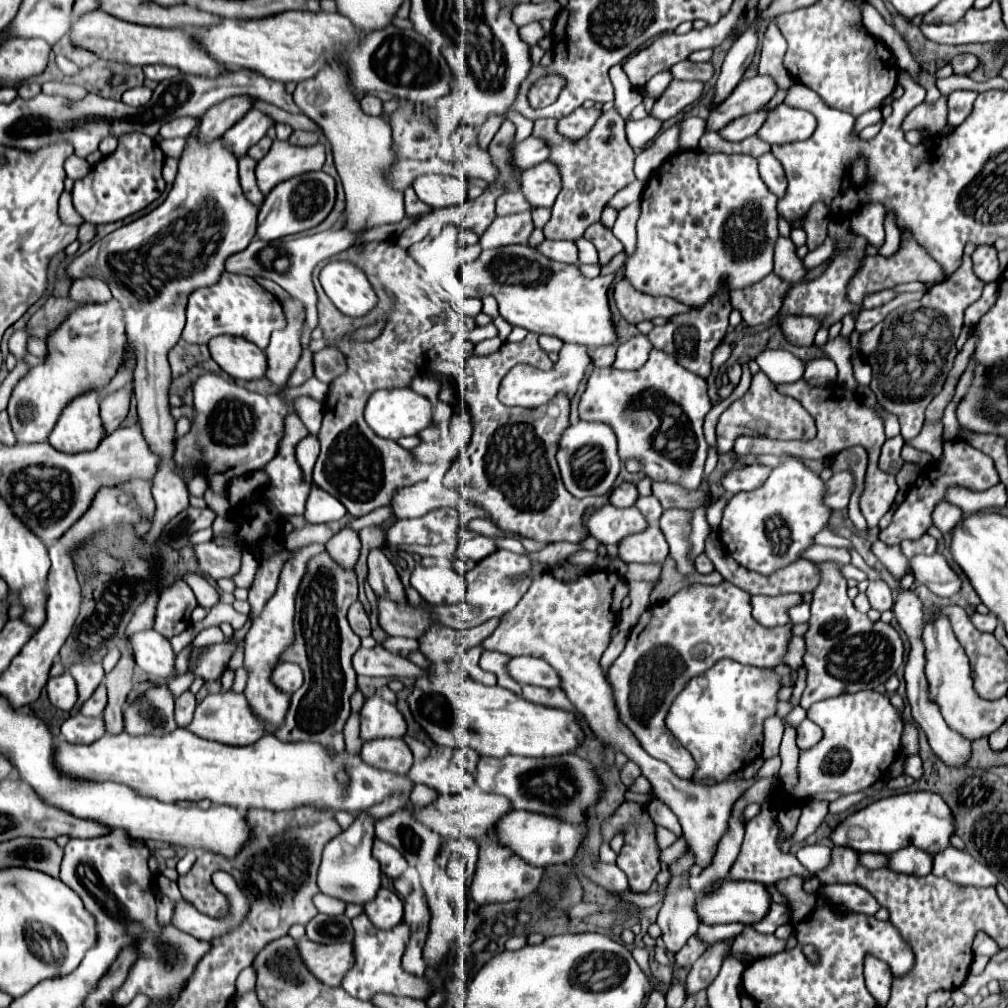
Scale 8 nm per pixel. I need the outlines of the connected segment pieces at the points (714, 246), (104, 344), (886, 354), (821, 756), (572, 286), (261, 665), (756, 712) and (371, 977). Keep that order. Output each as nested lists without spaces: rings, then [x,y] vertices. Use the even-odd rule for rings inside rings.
[[[685,150],[685,152],[677,152],[671,158],[667,158],[657,172],[653,172],[653,176],[649,178],[647,186],[645,186],[645,198],[641,198],[641,218],[637,220],[637,248],[633,254],[627,256],[625,262],[625,278],[641,292],[651,294],[651,296],[669,296],[675,298],[687,306],[701,306],[703,302],[707,302],[711,296],[715,296],[721,278],[727,280],[729,290],[735,288],[745,288],[749,284],[759,282],[761,278],[765,278],[769,272],[773,272],[773,246],[775,240],[779,236],[777,230],[777,198],[775,194],[769,192],[767,186],[763,186],[763,180],[759,176],[757,170],[757,160],[753,156],[743,156],[743,154],[705,154],[699,150]]]
[[[119,302],[83,304],[47,336],[47,356],[43,364],[33,366],[9,398],[9,418],[19,444],[43,442],[49,438],[63,406],[83,394],[83,390],[99,390],[111,382],[117,368],[123,364],[127,334],[123,326],[123,308]]]
[[[963,255],[963,262],[955,274],[943,284],[933,286],[921,300],[893,310],[883,322],[859,336],[859,354],[863,354],[873,370],[871,390],[877,402],[899,418],[905,444],[921,432],[925,408],[943,390],[959,352],[955,342],[963,328],[963,312],[981,296],[983,286],[985,284],[973,274],[971,257]]]
[[[861,690],[855,693],[843,693],[834,698],[821,700],[813,704],[807,712],[815,724],[821,726],[823,730],[823,740],[813,746],[811,750],[801,752],[799,756],[799,784],[793,790],[793,796],[811,796],[819,792],[829,792],[829,790],[865,790],[879,778],[883,778],[899,754],[901,748],[901,732],[903,732],[903,722],[897,714],[897,710],[891,706],[889,696],[875,692],[875,690]]]
[[[503,246],[493,250],[481,250],[481,254],[473,262],[463,264],[459,268],[461,286],[465,286],[467,290],[465,294],[475,298],[493,296],[499,304],[501,318],[505,318],[511,326],[521,326],[535,334],[549,334],[549,336],[561,338],[563,342],[573,342],[573,344],[583,344],[593,348],[615,344],[615,328],[611,322],[611,312],[607,302],[607,292],[613,278],[615,274],[585,278],[579,274],[577,266],[553,262],[531,246]]]
[[[309,544],[303,548],[295,550],[295,558],[289,558],[287,564],[283,564],[283,570],[279,574],[279,588],[275,590],[275,596],[271,596],[271,602],[267,602],[267,606],[263,608],[263,614],[259,614],[259,618],[251,620],[251,628],[245,636],[245,666],[249,670],[249,682],[245,688],[245,696],[247,702],[251,706],[251,710],[255,710],[255,714],[259,714],[259,718],[263,718],[263,726],[267,726],[267,734],[275,734],[275,730],[281,726],[285,712],[289,708],[289,696],[283,694],[281,690],[277,690],[269,676],[275,668],[275,664],[279,662],[281,652],[291,644],[293,638],[293,610],[295,610],[295,594],[299,588],[299,582],[305,574],[305,564],[311,556],[319,554],[321,550],[325,550],[325,546],[321,544]]]
[[[719,660],[713,668],[705,670],[703,674],[691,678],[691,682],[681,690],[681,694],[671,704],[665,726],[669,732],[691,752],[697,762],[697,778],[715,778],[723,782],[729,774],[743,770],[751,760],[761,756],[763,744],[763,720],[775,714],[777,708],[777,690],[779,690],[779,676],[771,668],[757,668],[757,666],[743,666],[735,660]]]
[[[361,914],[353,918],[353,928],[355,928],[355,940],[353,940],[355,966],[343,978],[341,988],[345,992],[349,992],[351,996],[357,996],[359,1000],[371,1000],[371,996],[377,992],[409,996],[409,998],[419,998],[419,1000],[427,998],[427,992],[429,992],[427,978],[417,978],[401,968],[401,956],[409,940],[409,926],[405,922],[395,926],[393,930],[379,930],[369,922],[365,914]]]

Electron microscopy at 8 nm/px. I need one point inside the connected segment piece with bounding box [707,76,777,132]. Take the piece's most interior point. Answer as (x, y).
(750, 95)

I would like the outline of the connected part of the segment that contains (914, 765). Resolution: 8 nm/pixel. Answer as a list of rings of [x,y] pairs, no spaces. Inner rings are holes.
[[[907,756],[905,758],[905,774],[919,780],[923,776],[923,764],[919,756]]]

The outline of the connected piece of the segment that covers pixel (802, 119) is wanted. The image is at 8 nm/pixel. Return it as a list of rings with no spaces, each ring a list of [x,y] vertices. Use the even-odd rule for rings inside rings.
[[[781,104],[771,112],[771,116],[757,134],[769,144],[789,144],[811,138],[815,126],[817,122],[811,112]]]

